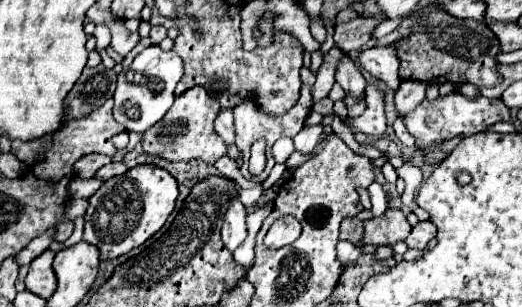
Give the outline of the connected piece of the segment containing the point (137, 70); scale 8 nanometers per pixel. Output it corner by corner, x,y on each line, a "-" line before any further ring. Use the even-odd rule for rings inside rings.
150,45
134,57
128,69
118,73
116,93
114,93
114,119
126,127
126,131
144,133
150,129
164,113
172,107
174,87
184,73
182,59
174,51
162,51
158,45

